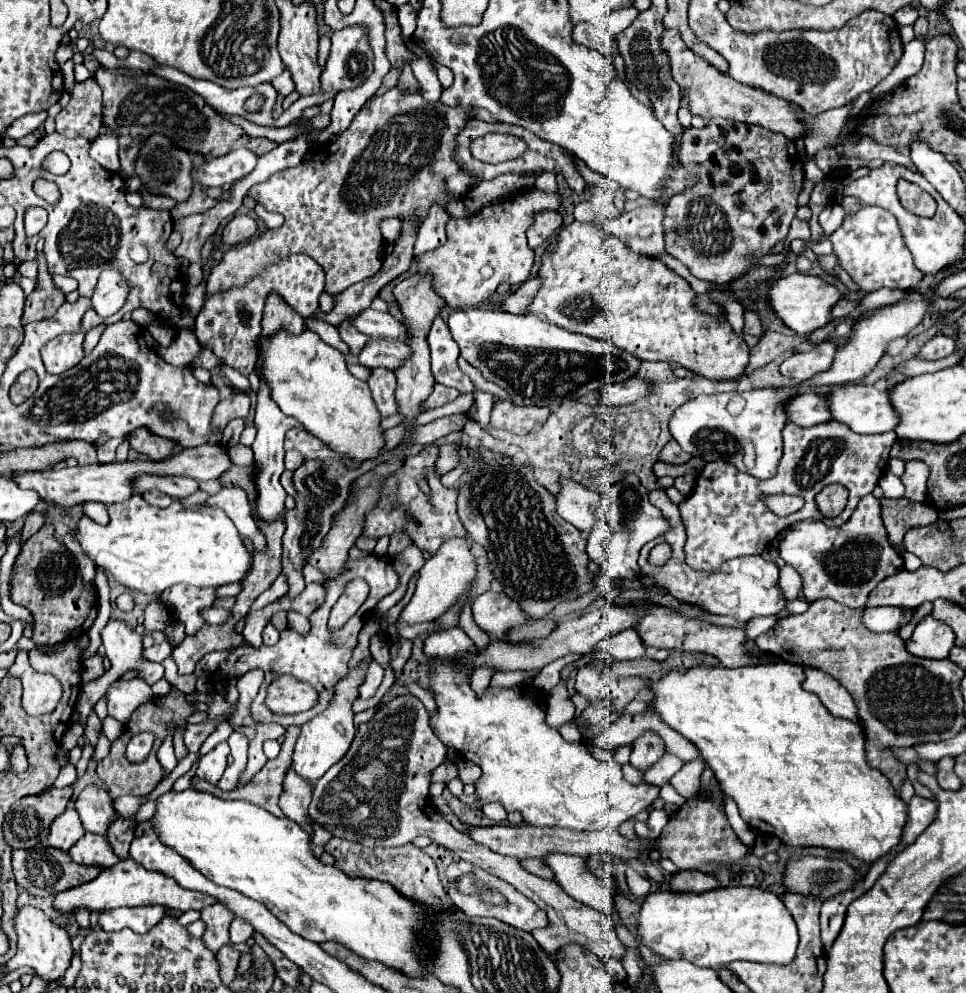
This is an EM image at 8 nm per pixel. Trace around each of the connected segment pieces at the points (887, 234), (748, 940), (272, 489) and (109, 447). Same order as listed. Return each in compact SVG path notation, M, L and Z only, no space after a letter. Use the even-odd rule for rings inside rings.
M869 206L857 210L855 214L847 214L839 230L831 234L831 242L833 254L839 258L841 268L859 284L863 292L873 292L879 288L911 290L923 278L923 272L915 266L913 256L903 242L897 218L885 208Z
M729 886L703 894L659 890L645 898L635 920L641 944L665 960L687 960L719 970L733 960L789 964L795 958L797 926L779 896L759 888Z
M259 374L259 392L257 392L257 408L255 408L255 428L257 428L257 438L253 442L253 452L255 452L255 464L257 464L257 472L255 472L255 484L257 484L257 514L261 520L275 520L277 516L285 514L285 490L279 484L279 476L285 472L283 466L283 440L285 440L285 432L289 428L301 426L297 420L285 416L277 404L271 400L271 392L269 392L269 384L265 384L263 376Z
M113 438L104 445L96 448L98 461L100 463L109 463L116 458L116 448L124 441L124 438Z

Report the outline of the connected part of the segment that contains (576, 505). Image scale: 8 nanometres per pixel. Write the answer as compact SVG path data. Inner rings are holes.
M563 480L561 494L557 496L557 512L577 530L589 534L599 512L599 494L575 484L573 480Z

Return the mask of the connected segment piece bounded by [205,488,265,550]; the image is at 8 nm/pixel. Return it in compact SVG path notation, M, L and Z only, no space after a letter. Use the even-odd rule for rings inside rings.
M223 488L217 496L213 496L205 504L213 504L225 510L227 516L233 520L233 524L237 526L239 534L243 538L249 538L255 550L265 550L265 536L259 532L255 520L251 518L251 504L241 488Z

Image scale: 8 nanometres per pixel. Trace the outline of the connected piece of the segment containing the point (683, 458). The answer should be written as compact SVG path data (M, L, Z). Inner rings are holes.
M675 440L667 442L667 446L661 450L659 458L665 460L665 462L671 462L671 464L685 464L685 462L691 460L691 456Z

